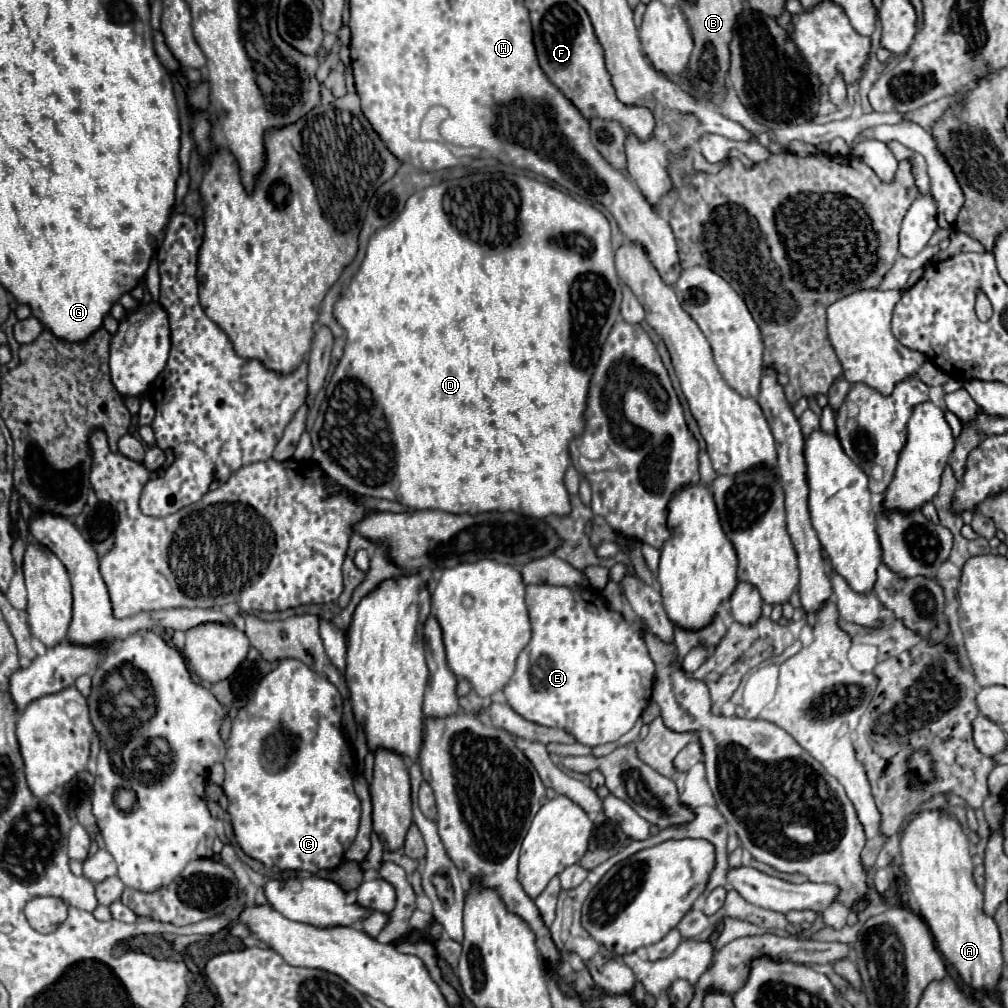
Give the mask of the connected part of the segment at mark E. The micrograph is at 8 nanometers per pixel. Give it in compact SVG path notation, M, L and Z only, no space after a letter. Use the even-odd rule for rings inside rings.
M528 584L526 606L532 624L532 640L520 652L516 672L504 688L510 708L540 726L562 728L570 736L576 736L576 742L590 748L616 742L630 732L651 700L654 683L655 664L648 648L644 648L644 640L632 630L622 614L612 612L604 604L602 594L588 588Z

